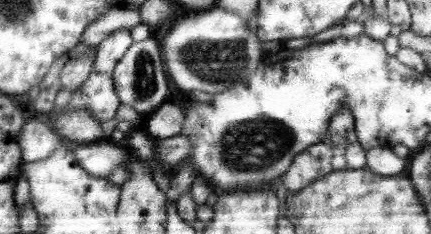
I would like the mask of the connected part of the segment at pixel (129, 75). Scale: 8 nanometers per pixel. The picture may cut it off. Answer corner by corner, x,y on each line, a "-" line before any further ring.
148,38
143,42
133,42
133,45
125,52
122,61
116,66
115,85
122,104
131,106
141,115
156,111
168,101
169,84
165,75
164,58
161,57
162,50
159,46
157,40
153,38

